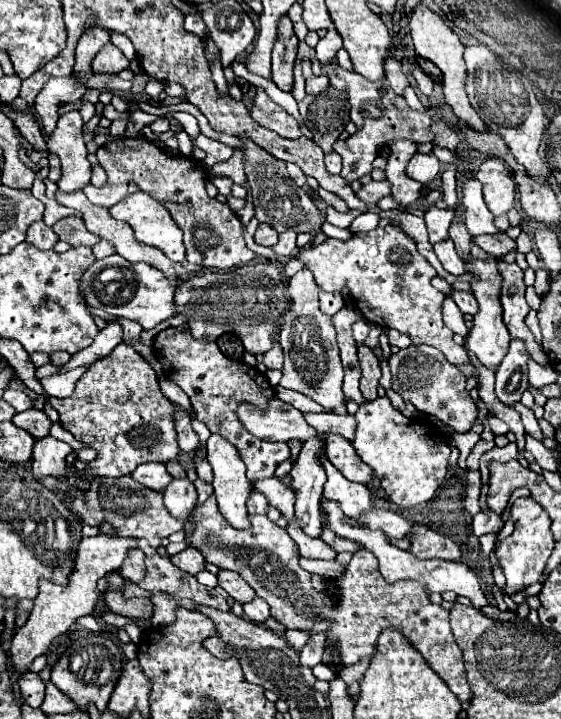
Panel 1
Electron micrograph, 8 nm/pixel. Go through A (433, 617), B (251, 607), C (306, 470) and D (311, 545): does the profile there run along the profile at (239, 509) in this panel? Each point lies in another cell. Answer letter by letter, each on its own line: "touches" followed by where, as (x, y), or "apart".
A: touches (226, 519)
B: apart
C: apart
D: apart

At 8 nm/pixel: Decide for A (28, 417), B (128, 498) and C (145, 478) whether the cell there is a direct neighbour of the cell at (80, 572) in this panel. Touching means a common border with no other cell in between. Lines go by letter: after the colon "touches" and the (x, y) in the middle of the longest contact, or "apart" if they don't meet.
A: apart
B: touches (127, 537)
C: apart

